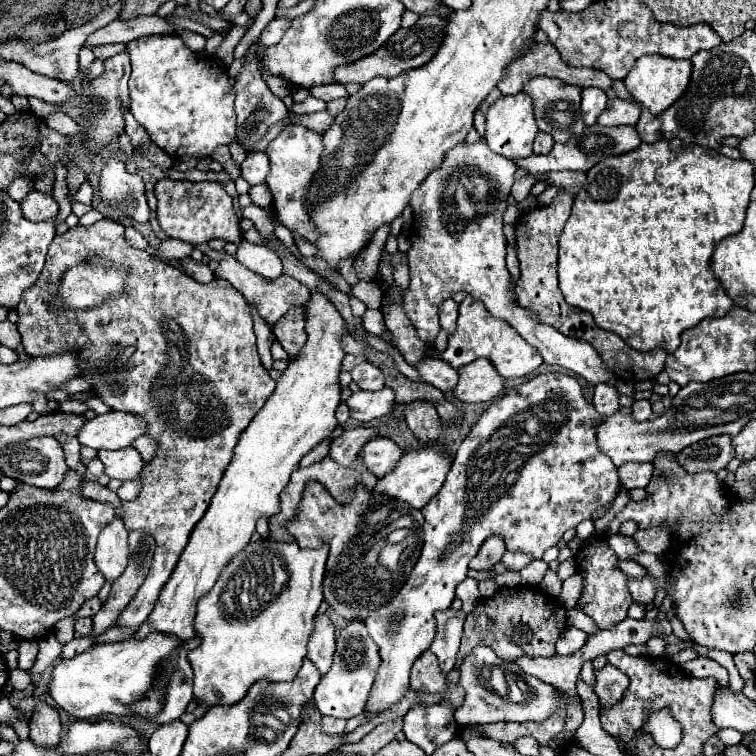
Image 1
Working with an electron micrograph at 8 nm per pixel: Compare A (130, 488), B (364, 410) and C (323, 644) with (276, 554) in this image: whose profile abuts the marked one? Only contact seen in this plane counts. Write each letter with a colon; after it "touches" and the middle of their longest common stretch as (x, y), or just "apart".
A: apart
B: apart
C: touches (309, 635)

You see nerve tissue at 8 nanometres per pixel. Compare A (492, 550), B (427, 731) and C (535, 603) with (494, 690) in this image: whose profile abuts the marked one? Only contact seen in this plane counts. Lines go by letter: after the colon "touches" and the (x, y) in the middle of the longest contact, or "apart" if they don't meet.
A: apart
B: touches (456, 720)
C: touches (493, 652)

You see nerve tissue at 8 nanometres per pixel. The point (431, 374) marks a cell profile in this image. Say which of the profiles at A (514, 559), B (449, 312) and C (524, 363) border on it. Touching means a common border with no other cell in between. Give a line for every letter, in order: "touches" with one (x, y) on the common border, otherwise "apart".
A: apart
B: apart
C: touches (447, 362)

